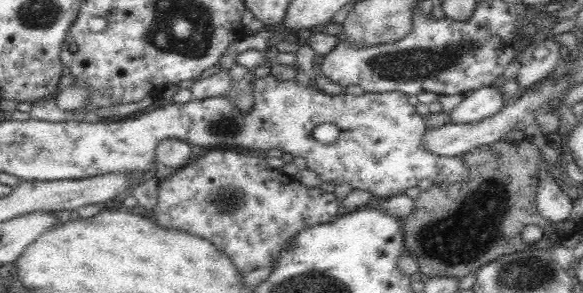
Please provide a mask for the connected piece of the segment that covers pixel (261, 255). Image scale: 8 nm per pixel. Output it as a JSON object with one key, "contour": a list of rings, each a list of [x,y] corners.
{"contour":[[[211,150],[158,181],[158,203],[152,212],[161,228],[175,229],[211,241],[218,251],[229,256],[237,273],[245,275],[273,263],[297,232],[335,220],[340,209],[341,204],[334,193],[323,191],[321,187],[305,186],[281,171],[276,172],[265,163],[265,157],[248,156],[241,150]]]}

